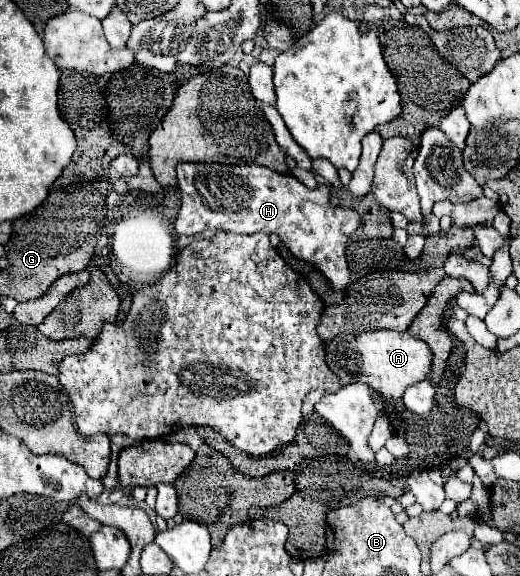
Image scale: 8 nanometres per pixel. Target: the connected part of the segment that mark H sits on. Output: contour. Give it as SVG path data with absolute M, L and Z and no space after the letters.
M178 164L178 186L182 192L182 208L176 218L176 232L190 236L204 230L224 230L234 234L254 234L254 232L266 232L266 234L278 234L278 238L290 248L290 252L314 264L320 274L328 280L330 288L334 292L342 290L350 282L350 270L346 262L346 242L356 232L356 228L362 224L362 216L356 210L342 208L330 204L330 188L326 184L320 184L316 188L304 186L296 176L292 174L280 174L266 166L230 166L230 164Z

